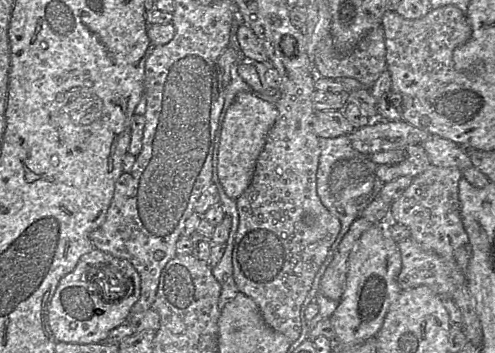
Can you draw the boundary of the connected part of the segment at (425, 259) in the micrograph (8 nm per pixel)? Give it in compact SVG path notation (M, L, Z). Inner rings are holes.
M412 238L400 241L402 267L397 282L402 290L427 286L443 298L451 298L462 285L467 285L466 275L455 259L445 259L426 251Z

